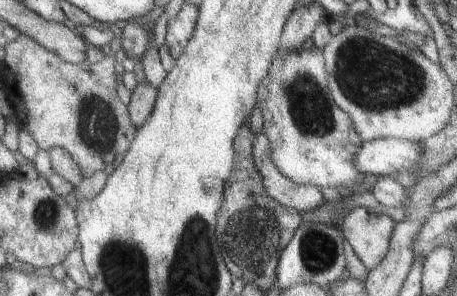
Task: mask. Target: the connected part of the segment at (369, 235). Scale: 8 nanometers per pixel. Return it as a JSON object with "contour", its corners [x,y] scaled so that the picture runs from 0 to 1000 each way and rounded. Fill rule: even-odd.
{"contour":[[[779,699],[761,709],[742,753],[755,804],[807,912],[832,899],[853,841],[867,750],[812,703]]]}

